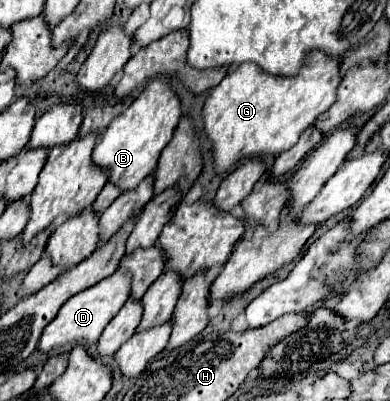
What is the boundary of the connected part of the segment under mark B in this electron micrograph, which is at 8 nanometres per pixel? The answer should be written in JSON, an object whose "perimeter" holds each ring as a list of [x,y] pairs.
{"perimeter":[[[158,79],[150,81],[146,89],[136,97],[136,101],[124,113],[120,113],[100,137],[92,153],[94,167],[104,169],[108,173],[108,183],[120,187],[122,191],[136,189],[144,177],[154,173],[158,157],[170,143],[180,115],[180,99],[172,87]]]}

